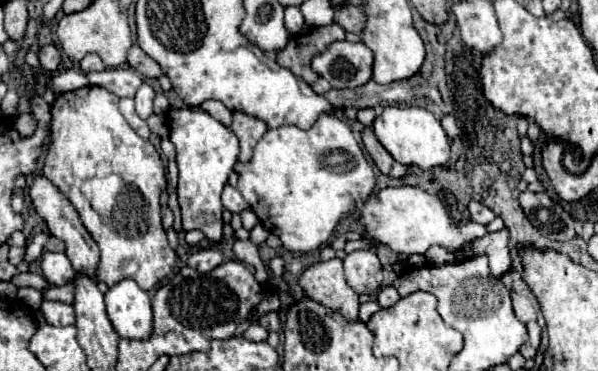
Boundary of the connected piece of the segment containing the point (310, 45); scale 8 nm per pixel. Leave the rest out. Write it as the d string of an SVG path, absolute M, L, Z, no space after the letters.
M337 23L291 35L287 47L277 53L277 63L313 85L319 75L311 69L311 59L339 39L345 39L345 29Z

